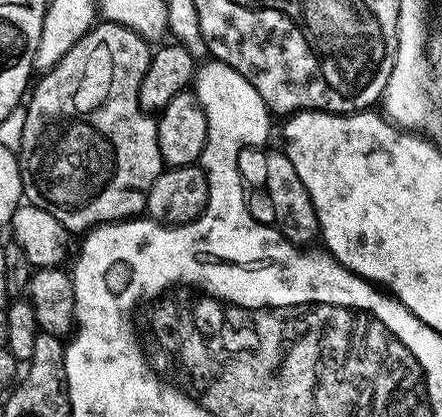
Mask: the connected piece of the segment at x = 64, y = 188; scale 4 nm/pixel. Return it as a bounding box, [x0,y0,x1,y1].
[18,20,166,231]

